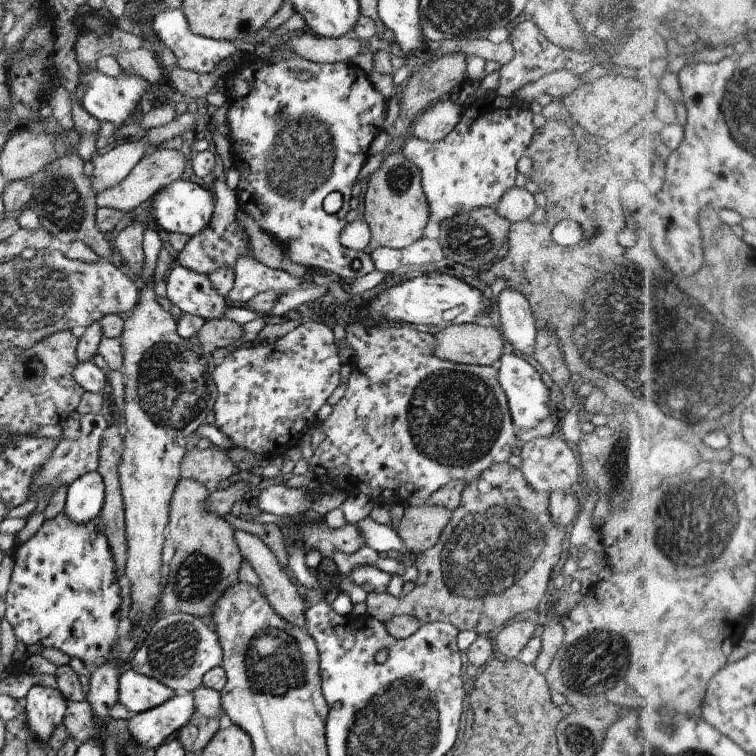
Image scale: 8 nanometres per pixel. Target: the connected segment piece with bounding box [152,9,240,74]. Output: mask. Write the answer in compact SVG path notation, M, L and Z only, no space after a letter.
M180 9L157 13L153 20L152 30L160 42L163 42L166 47L172 50L176 57L177 65L189 71L208 74L216 70L220 66L220 62L226 62L228 58L235 58L236 52L240 52L235 41L216 40L202 35L195 35L190 30L185 14Z

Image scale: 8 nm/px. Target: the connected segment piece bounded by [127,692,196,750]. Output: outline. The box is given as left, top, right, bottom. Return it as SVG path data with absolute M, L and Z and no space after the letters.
M193 692L175 694L169 701L133 714L127 720L127 729L136 744L156 750L164 741L175 737L194 714Z

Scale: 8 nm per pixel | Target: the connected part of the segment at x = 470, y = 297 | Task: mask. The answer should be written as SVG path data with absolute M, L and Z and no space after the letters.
M446 273L420 275L383 291L371 301L367 311L370 318L379 322L380 318L406 322L406 324L428 324L445 329L450 325L476 323L482 316L488 315L489 300L482 292L468 285L464 279Z

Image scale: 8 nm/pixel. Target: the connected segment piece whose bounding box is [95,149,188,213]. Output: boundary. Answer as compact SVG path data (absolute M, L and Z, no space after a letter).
M157 149L150 156L144 155L122 182L106 190L101 190L95 195L98 208L116 209L125 213L138 208L142 202L146 202L148 198L152 198L158 191L166 189L170 183L180 179L180 176L186 170L187 160L187 157L178 150L173 149Z

